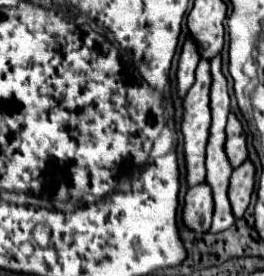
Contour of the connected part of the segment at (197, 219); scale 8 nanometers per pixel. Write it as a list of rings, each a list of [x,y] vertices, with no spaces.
[[[207,183],[191,187],[185,195],[183,207],[183,223],[187,229],[195,233],[205,233],[211,227],[213,217],[213,197]]]

